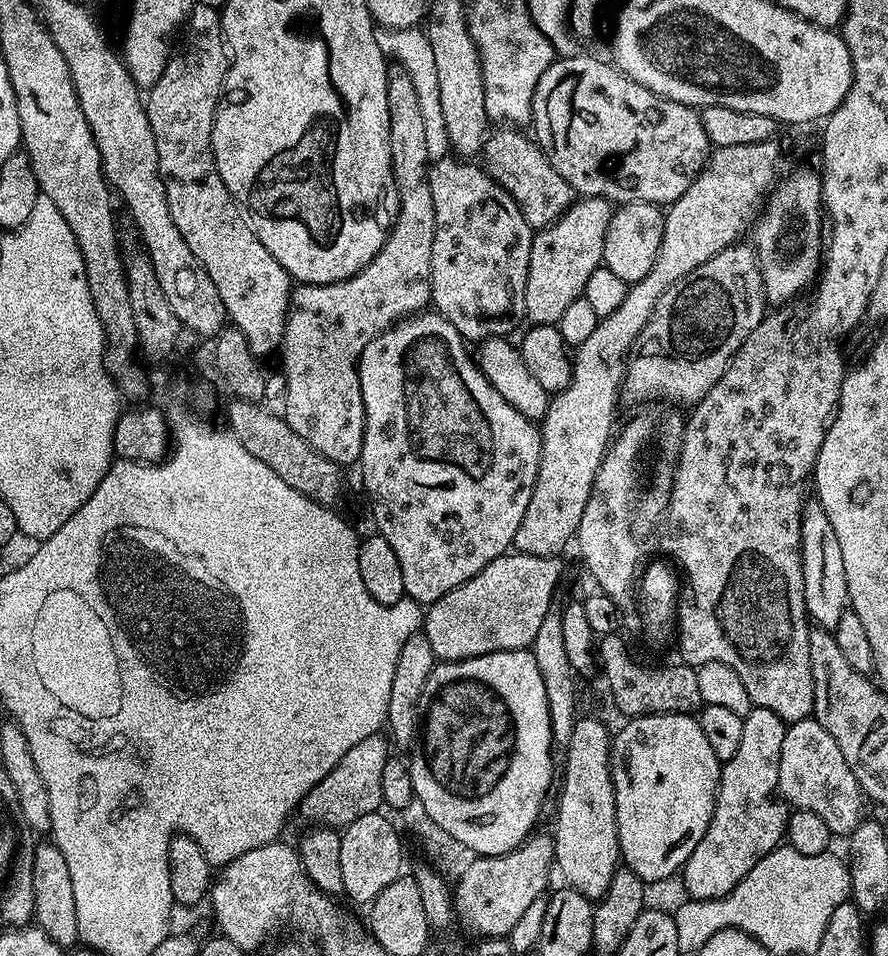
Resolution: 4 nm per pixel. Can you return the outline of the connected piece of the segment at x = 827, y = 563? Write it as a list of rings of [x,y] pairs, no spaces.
[[[808,502],[804,505],[800,553],[804,567],[802,586],[808,619],[817,628],[835,630],[838,618],[842,618],[842,614],[849,607],[846,570],[842,567],[842,550],[838,546],[838,537],[830,526],[830,518],[826,518],[826,510],[822,510],[818,502]]]

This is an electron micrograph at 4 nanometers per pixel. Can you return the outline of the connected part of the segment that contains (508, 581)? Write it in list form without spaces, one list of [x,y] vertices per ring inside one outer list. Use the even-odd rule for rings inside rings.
[[[507,552],[490,562],[472,579],[427,607],[422,618],[422,631],[437,661],[465,660],[482,654],[509,652],[510,649],[531,647],[546,614],[552,610],[550,604],[556,586],[564,572],[564,558],[560,556],[526,555]]]

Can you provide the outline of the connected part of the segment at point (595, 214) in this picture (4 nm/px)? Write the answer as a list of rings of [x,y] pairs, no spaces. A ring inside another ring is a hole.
[[[598,196],[580,198],[549,228],[541,228],[533,235],[524,295],[524,314],[532,324],[559,325],[570,302],[584,295],[590,274],[601,267],[604,259],[606,230],[613,211],[613,205]]]

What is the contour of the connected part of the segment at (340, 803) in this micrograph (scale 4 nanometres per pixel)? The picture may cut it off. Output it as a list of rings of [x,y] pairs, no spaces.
[[[380,734],[367,736],[358,742],[358,746],[350,746],[338,766],[334,766],[326,778],[322,778],[321,782],[307,792],[298,805],[298,812],[312,820],[308,822],[344,828],[363,814],[375,812],[383,805],[382,768],[390,757],[390,751],[389,741],[384,741],[382,737]]]

